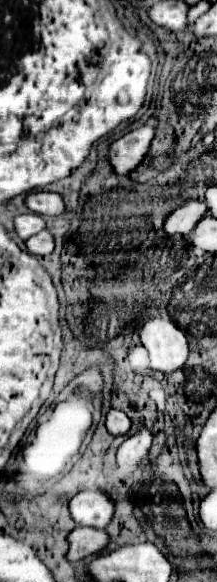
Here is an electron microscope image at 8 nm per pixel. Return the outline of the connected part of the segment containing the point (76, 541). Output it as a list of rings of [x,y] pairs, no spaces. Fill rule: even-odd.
[[[74,527],[68,533],[66,559],[70,563],[76,563],[76,561],[84,559],[86,555],[98,553],[106,543],[108,543],[108,535],[104,531],[90,529],[90,527]]]

